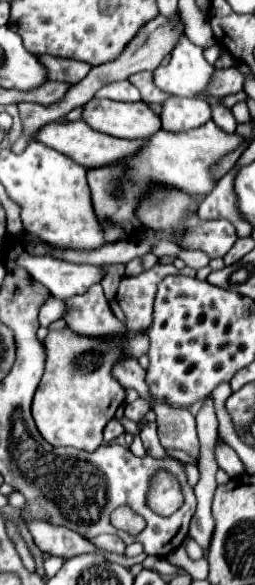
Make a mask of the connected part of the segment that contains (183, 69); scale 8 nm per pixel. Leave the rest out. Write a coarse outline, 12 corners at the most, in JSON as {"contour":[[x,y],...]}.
{"contour":[[179,36],[171,62],[153,72],[167,94],[197,98],[215,66]]}

